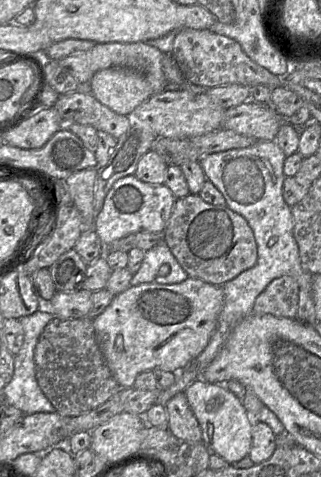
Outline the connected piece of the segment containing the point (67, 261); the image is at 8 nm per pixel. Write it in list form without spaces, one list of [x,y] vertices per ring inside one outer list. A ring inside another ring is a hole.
[[[74,249],[62,254],[49,268],[56,292],[80,288],[86,276],[86,270],[86,263]]]

